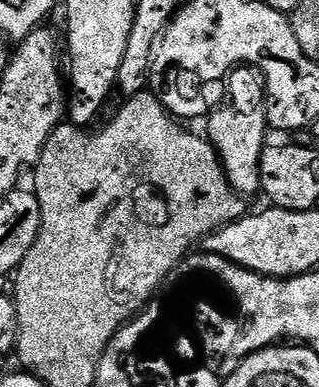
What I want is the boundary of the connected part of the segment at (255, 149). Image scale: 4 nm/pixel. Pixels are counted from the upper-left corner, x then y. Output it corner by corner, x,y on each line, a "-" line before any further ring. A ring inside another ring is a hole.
236,66
225,79
227,85
227,99
212,112
207,118
207,131
205,137
211,143
211,147
219,153
219,163
223,165
223,171
227,182
237,193
244,196
259,194
261,190
261,156
263,148
268,141
267,130
267,87
263,75
254,66

